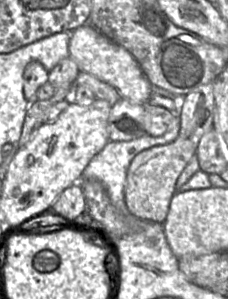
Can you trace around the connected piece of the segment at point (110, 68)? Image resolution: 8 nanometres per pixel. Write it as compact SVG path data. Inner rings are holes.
M87 23L71 32L68 49L69 57L76 63L79 71L111 85L120 98L133 104L145 105L151 97L151 84L131 53L97 31L91 24Z

